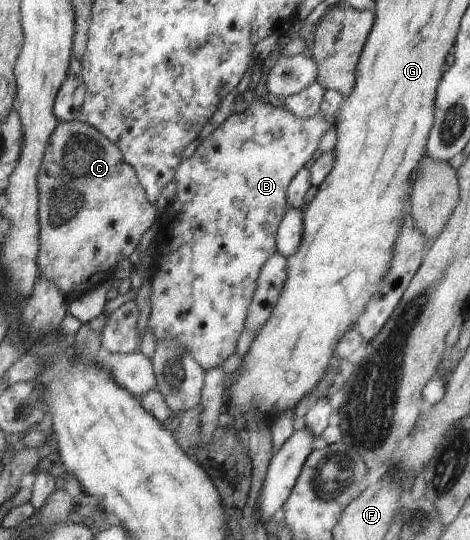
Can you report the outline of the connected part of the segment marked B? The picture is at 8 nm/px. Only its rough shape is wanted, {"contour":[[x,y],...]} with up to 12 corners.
{"contour":[[254,101],[176,170],[156,342],[236,352],[335,119]]}

